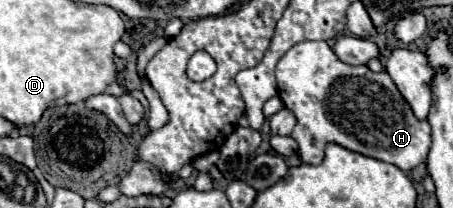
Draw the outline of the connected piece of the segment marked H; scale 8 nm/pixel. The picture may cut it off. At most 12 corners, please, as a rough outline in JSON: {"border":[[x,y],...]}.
{"border":[[299,42],[275,76],[303,162],[327,142],[425,162],[431,126],[385,70]]}

